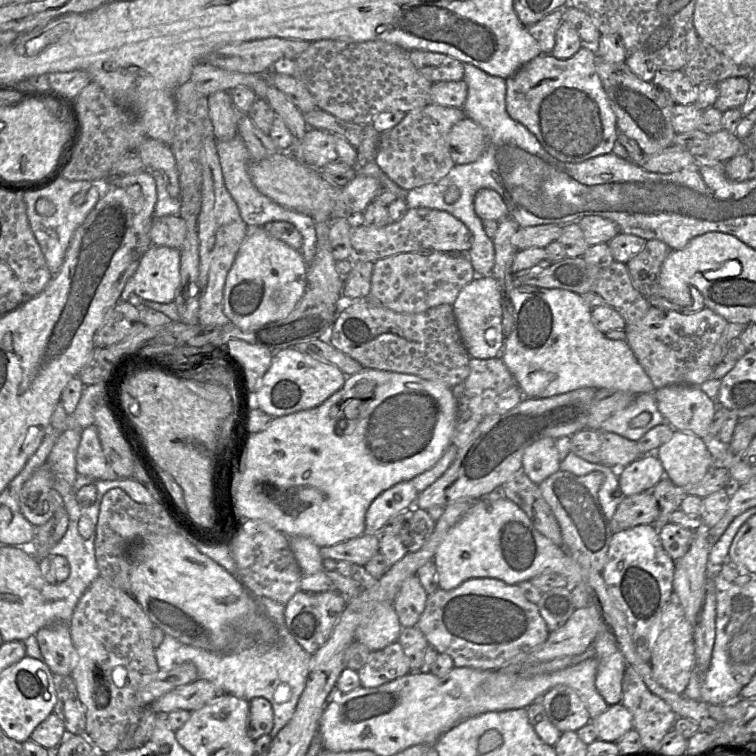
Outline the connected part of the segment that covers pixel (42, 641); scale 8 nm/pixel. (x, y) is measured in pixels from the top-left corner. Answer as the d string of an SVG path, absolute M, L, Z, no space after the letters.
M55 623L43 627L35 634L43 661L54 676L71 675L77 664L69 625Z

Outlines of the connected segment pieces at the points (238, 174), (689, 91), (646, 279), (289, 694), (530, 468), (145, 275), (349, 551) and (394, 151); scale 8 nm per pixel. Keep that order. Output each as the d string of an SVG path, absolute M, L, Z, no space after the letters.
M238 135L229 141L217 142L217 154L221 164L225 186L235 200L240 215L248 228L251 229L253 227L264 226L270 222L279 221L287 221L293 224L302 235L303 241L299 251L302 254L305 263L309 265L315 256L317 242L315 222L313 218L310 215L279 205L262 194L254 186L248 173L248 167L252 159L245 143Z
M658 70L651 82L667 91L675 104L689 105L696 101L696 87L681 70Z
M646 240L642 251L626 263L632 284L653 308L694 314L706 307L704 297L697 288L690 288L692 297L690 306L673 304L661 295L660 270L670 251L671 249L660 240Z
M256 597L259 605L278 628L278 639L274 644L251 645L231 652L212 652L186 645L170 635L165 635L160 646L155 649L158 670L169 671L177 665L190 662L197 669L199 679L216 685L223 693L234 695L247 701L256 697L267 699L273 710L273 727L269 733L274 738L291 720L302 695L312 656L296 642L285 625L285 605L267 597Z
M546 437L537 440L526 448L522 458L521 470L536 484L540 484L558 471L560 460L555 440Z
M152 245L141 257L132 276L133 292L143 300L173 302L180 286L180 251Z
M364 533L330 547L321 547L320 555L322 559L329 558L337 562L346 561L364 566L379 552L379 541L377 534Z
M433 103L411 110L395 127L380 134L374 162L406 191L436 183L455 165L447 138L452 127L464 117L466 115L462 108Z

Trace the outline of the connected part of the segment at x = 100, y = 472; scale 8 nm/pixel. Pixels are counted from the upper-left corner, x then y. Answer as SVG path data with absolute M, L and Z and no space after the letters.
M92 424L81 432L76 452L76 471L78 475L94 480L116 480L118 475L106 462L97 427Z

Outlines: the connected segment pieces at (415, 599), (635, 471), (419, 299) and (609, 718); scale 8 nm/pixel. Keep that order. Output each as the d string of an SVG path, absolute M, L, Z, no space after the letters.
M417 574L403 582L393 602L402 628L416 626L425 609L427 595Z
M654 453L642 455L618 470L619 488L623 496L649 492L664 477L663 466Z
M441 251L402 252L374 262L370 295L399 313L421 313L441 304L455 302L462 288L476 273L469 258Z
M614 704L591 720L597 738L605 742L616 742L626 732L633 729L633 717L630 711L622 704Z

